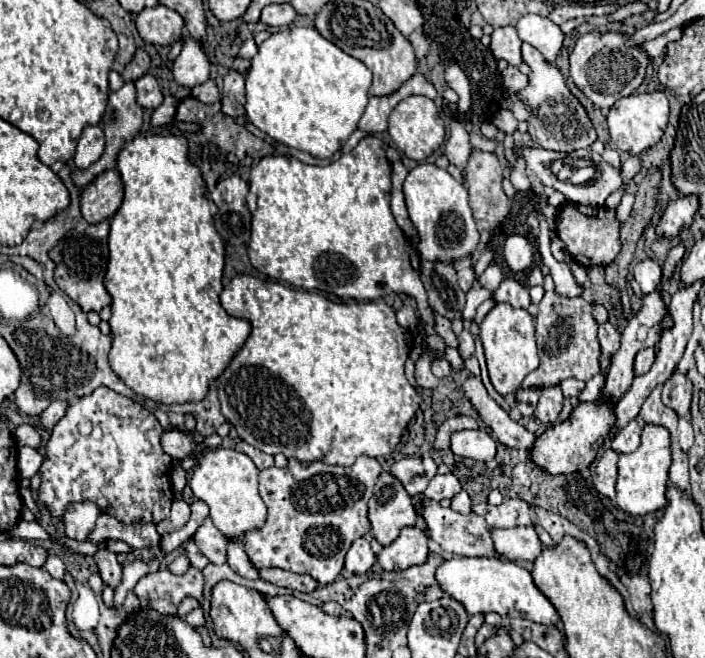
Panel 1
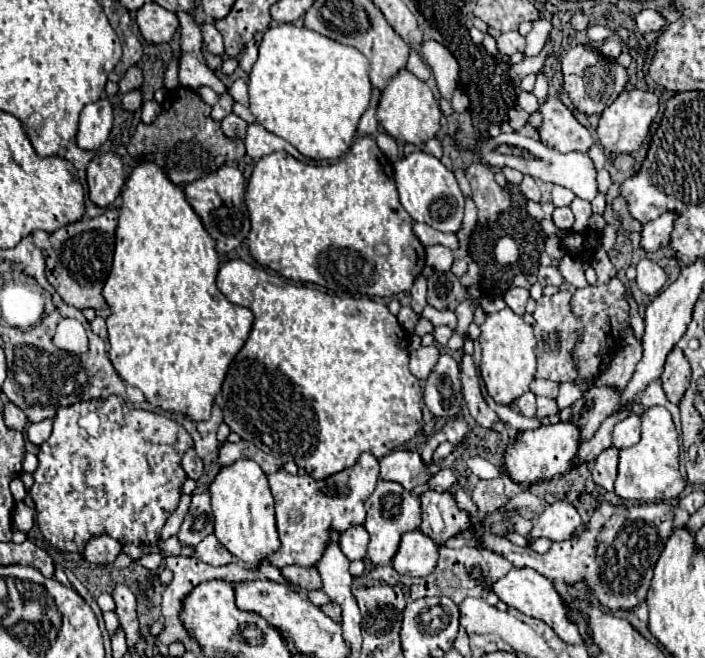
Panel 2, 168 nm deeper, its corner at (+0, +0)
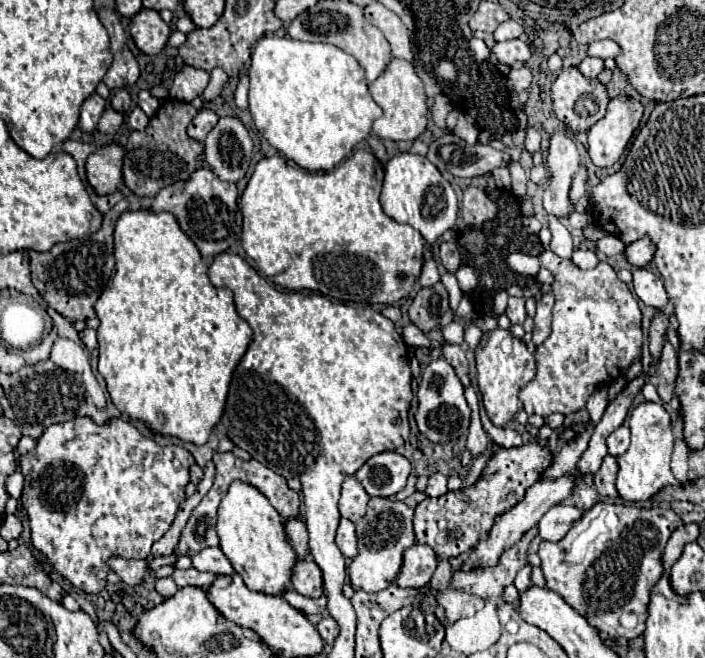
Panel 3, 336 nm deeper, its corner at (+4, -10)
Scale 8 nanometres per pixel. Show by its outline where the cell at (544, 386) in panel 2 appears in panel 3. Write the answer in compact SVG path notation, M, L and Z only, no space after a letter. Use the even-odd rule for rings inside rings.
M551 251L541 253L539 259L541 267L555 275L553 331L535 351L537 379L533 379L519 397L527 415L569 415L585 407L585 401L595 387L623 375L641 355L641 311L627 285L617 279L617 273L609 263L601 261L595 269L581 271L571 261L561 259Z

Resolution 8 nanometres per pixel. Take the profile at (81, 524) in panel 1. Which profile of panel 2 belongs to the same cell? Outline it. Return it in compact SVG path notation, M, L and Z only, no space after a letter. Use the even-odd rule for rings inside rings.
M101 535L101 537L93 537L83 551L83 557L89 563L97 563L97 565L111 565L117 555L123 551L123 545L115 539L111 539L109 535Z

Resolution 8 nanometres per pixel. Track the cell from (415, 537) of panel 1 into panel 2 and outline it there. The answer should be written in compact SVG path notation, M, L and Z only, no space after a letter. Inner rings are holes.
M409 531L401 537L399 551L393 557L393 569L397 573L401 573L401 575L409 573L413 577L425 577L435 569L435 565L437 565L437 545L427 535L423 535L421 531Z

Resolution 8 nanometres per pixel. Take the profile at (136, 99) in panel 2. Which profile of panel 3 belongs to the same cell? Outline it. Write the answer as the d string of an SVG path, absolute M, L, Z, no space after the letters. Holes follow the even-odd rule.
M115 109L105 111L99 119L99 131L103 131L103 133L115 133L121 125L123 125L123 113L119 113Z

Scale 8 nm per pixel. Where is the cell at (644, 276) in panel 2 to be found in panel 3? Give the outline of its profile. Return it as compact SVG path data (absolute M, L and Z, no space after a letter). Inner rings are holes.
M633 269L633 291L649 307L663 309L669 303L663 281L649 269Z

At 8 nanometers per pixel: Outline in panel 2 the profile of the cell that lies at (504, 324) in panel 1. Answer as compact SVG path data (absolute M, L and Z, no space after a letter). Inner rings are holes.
M509 307L503 311L491 313L487 321L481 325L481 377L485 381L487 393L501 405L511 405L515 399L519 399L523 393L529 391L529 383L535 377L535 335L533 327L523 321L521 315L513 313Z

